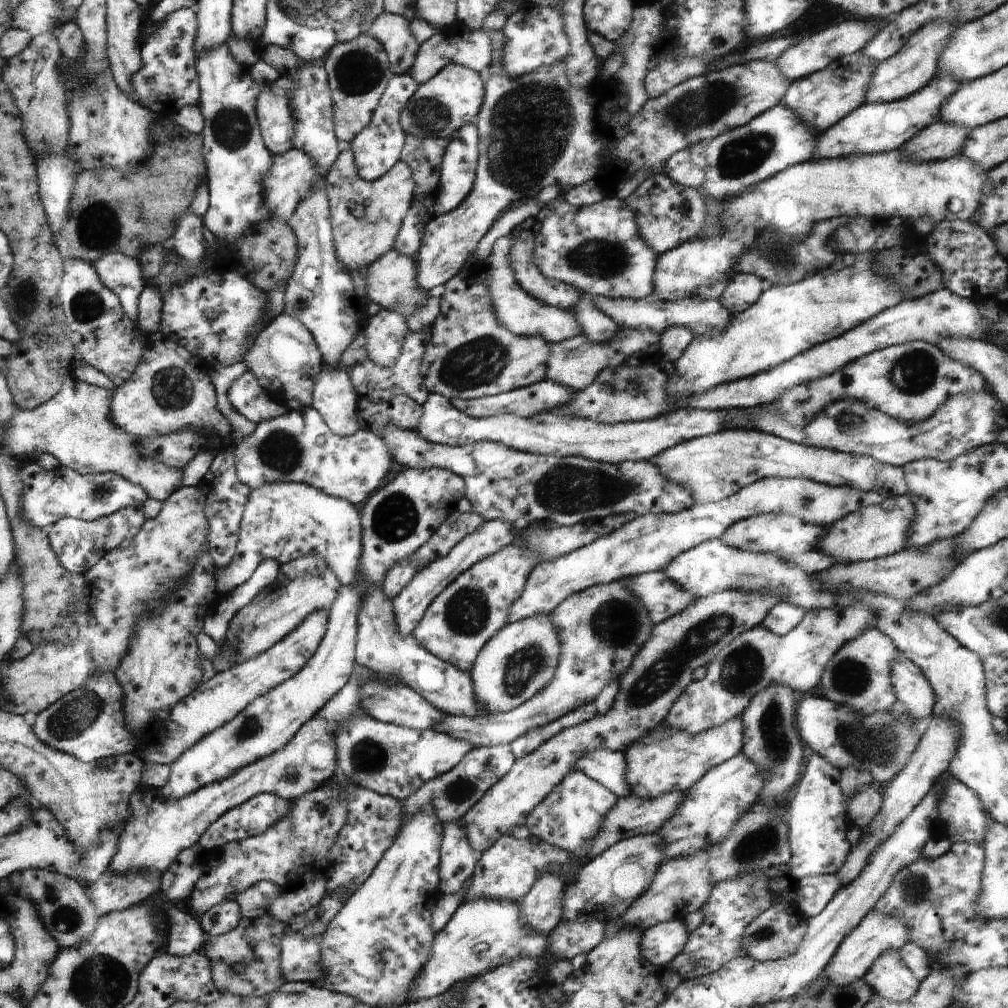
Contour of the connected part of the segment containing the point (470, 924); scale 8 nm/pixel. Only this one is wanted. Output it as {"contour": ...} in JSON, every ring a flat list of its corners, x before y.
{"contour":[[485,898,460,903,452,918,437,932,428,964,414,988,416,1000,437,997,457,982,495,970,510,961,521,960,522,957,545,957,548,938,534,935,529,930,519,904]]}

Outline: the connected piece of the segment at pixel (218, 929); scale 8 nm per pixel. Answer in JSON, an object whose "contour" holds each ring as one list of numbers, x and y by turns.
{"contour":[[234,900,214,905,198,919,206,936,213,937,234,930,241,917,239,904]]}

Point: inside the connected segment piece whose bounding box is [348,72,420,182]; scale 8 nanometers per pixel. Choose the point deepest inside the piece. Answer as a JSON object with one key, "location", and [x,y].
{"location":[376,149]}

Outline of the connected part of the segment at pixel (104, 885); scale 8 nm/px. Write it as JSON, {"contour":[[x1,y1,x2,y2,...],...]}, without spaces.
{"contour":[[146,871,132,875,115,875,107,872,90,885,90,900,98,915,123,911,138,905,160,887,160,875]]}

